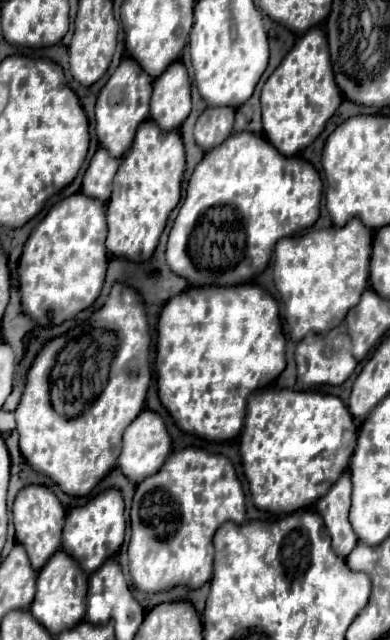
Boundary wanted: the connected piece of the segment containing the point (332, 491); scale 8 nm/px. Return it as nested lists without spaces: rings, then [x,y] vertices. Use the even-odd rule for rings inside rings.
[[[345,470],[339,476],[339,480],[329,488],[329,492],[317,500],[317,510],[323,516],[325,526],[331,534],[333,548],[343,558],[347,558],[347,554],[357,544],[357,536],[347,520],[349,506],[351,506],[351,476]]]

